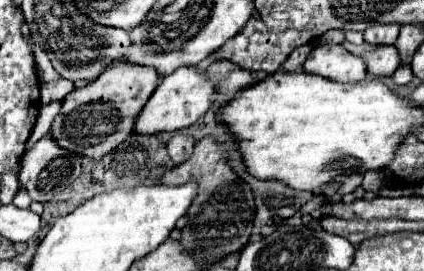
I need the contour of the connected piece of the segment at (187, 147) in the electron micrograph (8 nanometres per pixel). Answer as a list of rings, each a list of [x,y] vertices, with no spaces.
[[[175,135],[175,137],[167,143],[169,157],[173,159],[175,165],[183,163],[183,161],[193,153],[193,143],[195,143],[195,139],[193,139],[191,135]]]

